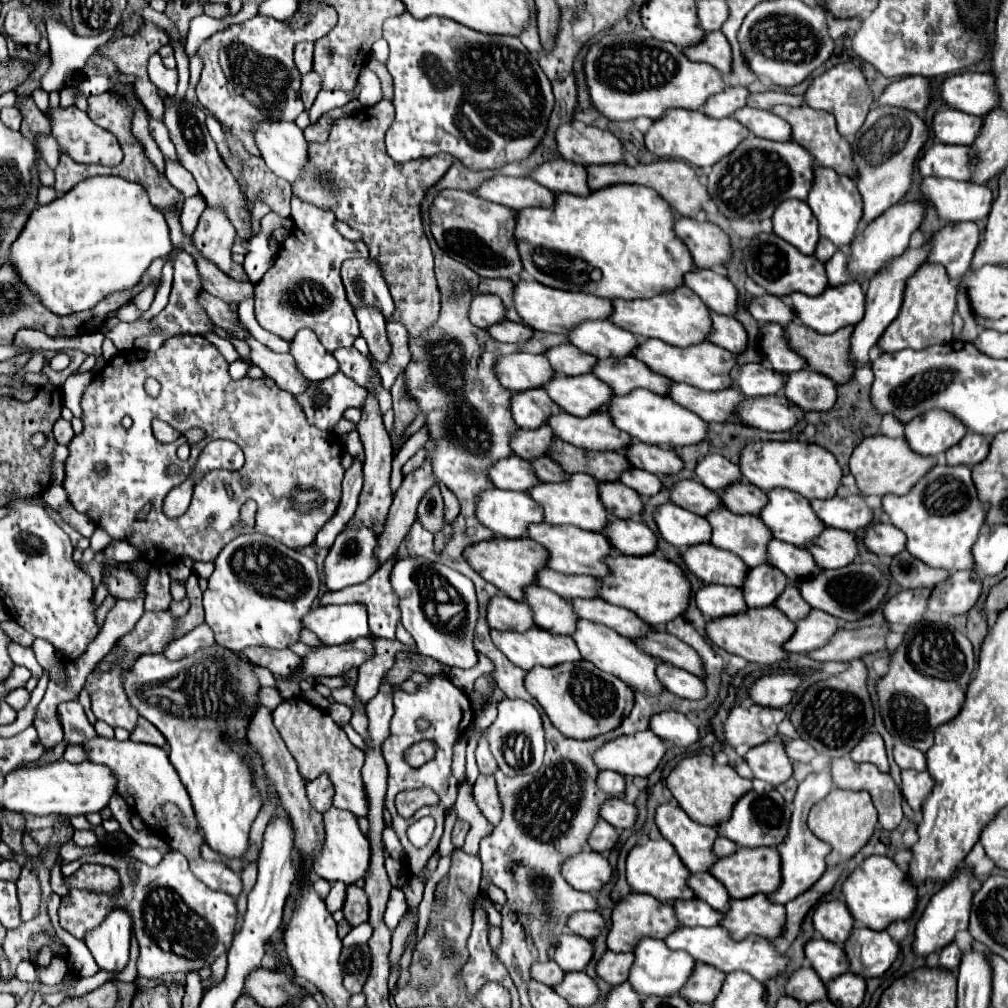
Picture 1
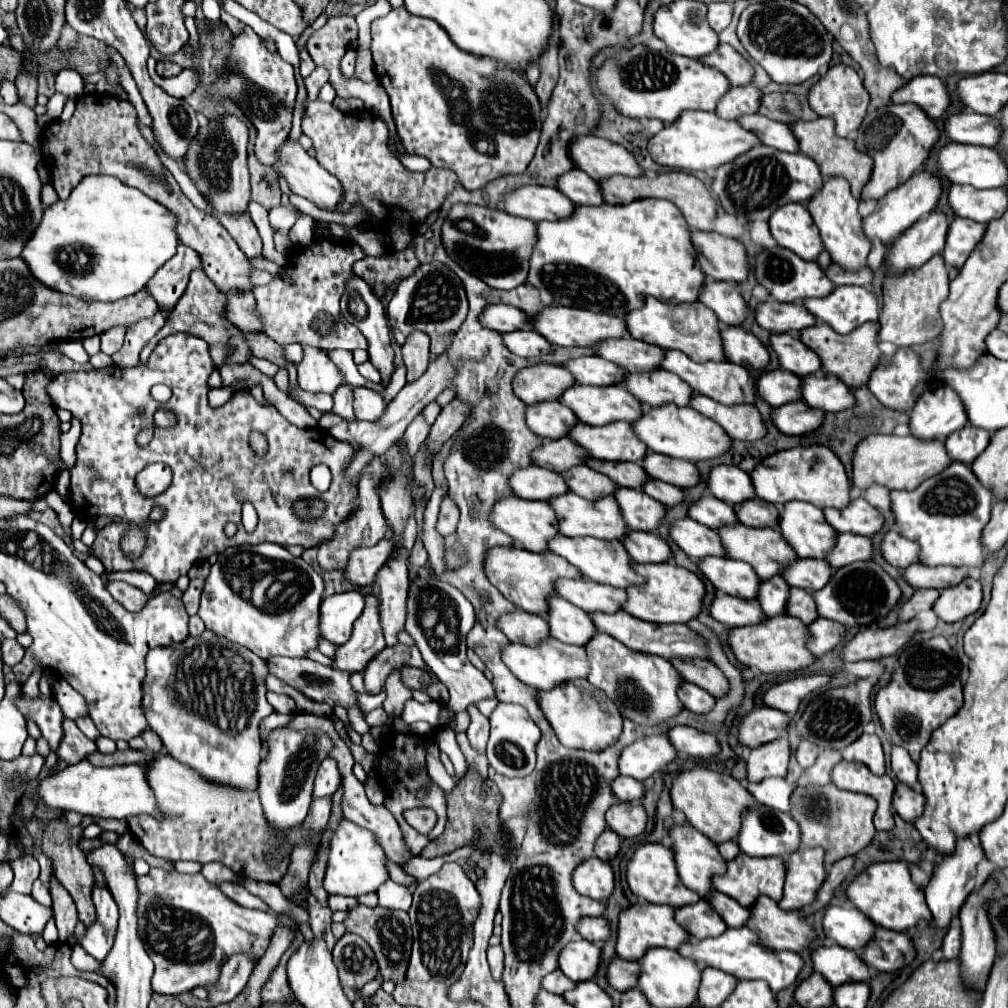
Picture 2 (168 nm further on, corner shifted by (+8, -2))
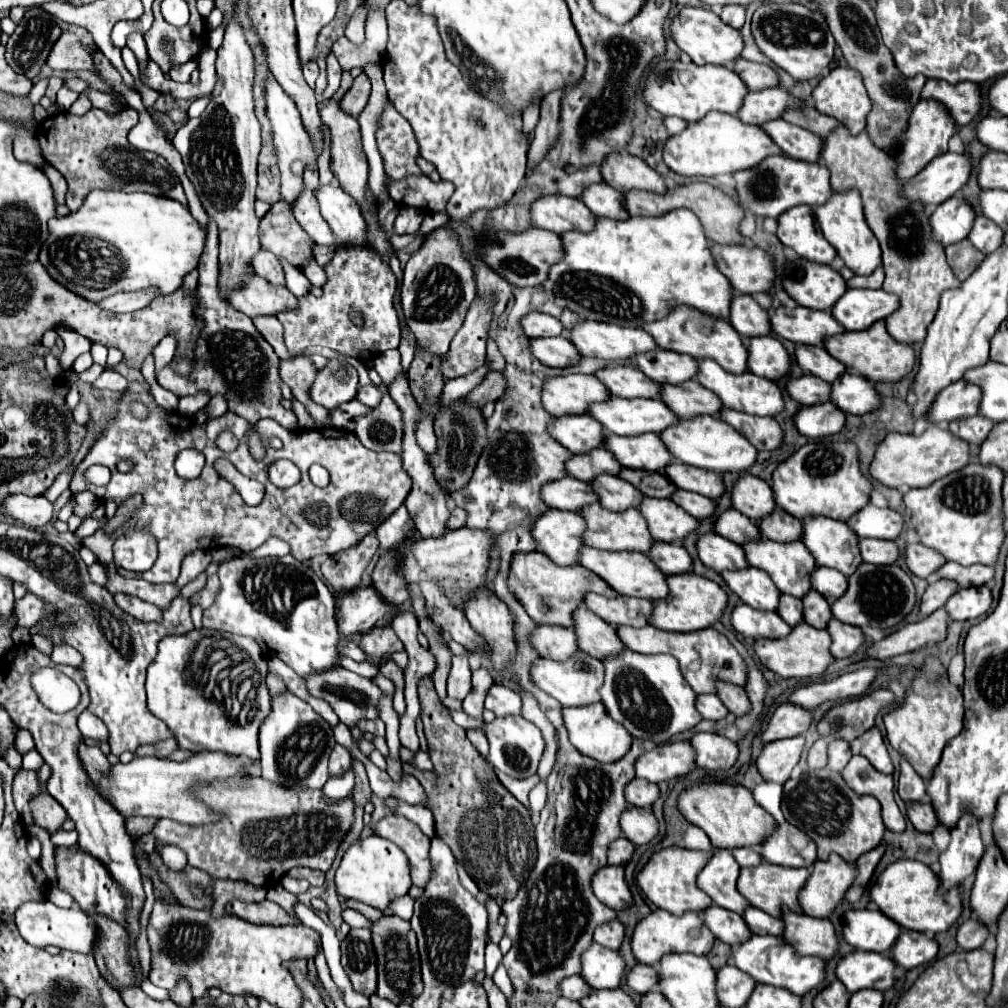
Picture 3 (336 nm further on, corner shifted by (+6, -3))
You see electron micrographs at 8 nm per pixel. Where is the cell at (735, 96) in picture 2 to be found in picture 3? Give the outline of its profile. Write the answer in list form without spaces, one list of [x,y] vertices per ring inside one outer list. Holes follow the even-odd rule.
[[[769,87],[765,91],[747,93],[741,111],[737,111],[737,117],[743,123],[761,125],[765,121],[777,119],[787,107],[799,107],[799,101],[781,87]]]

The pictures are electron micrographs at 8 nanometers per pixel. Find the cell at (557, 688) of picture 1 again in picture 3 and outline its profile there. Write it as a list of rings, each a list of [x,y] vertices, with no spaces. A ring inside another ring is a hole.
[[[601,701],[593,703],[593,705],[581,705],[581,707],[563,707],[561,713],[563,713],[565,729],[569,733],[569,741],[579,753],[593,757],[601,763],[613,763],[629,751],[629,747],[631,747],[629,731],[621,723],[611,719],[611,715],[605,711]]]

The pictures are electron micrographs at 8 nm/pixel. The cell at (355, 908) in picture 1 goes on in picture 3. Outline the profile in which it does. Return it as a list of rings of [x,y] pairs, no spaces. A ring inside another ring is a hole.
[[[383,915],[381,919],[373,921],[371,935],[373,935],[375,953],[377,953],[377,969],[379,969],[377,995],[385,997],[385,999],[389,999],[393,1003],[401,1003],[401,1001],[411,1003],[423,991],[415,931],[411,929],[409,921],[405,921],[401,917]]]

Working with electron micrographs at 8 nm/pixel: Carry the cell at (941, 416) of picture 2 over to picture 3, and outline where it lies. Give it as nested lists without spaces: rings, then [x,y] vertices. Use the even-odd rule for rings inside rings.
[[[963,379],[951,383],[945,387],[935,401],[931,403],[931,409],[927,413],[927,421],[937,425],[937,423],[951,423],[957,419],[967,419],[977,415],[981,401],[981,391],[975,385],[963,383]]]

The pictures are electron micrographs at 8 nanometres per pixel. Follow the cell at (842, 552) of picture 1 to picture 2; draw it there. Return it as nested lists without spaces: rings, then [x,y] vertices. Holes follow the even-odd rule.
[[[841,534],[837,538],[837,546],[827,556],[827,562],[833,568],[847,566],[857,560],[871,560],[873,556],[873,542],[867,536],[855,536],[855,534]]]

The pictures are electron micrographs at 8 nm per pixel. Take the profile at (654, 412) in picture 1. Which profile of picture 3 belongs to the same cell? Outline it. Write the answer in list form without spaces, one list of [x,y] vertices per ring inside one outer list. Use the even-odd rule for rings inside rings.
[[[695,415],[689,419],[677,419],[677,423],[665,431],[661,431],[661,441],[669,449],[671,457],[679,463],[693,465],[699,469],[723,473],[723,471],[747,471],[755,459],[757,459],[757,449],[739,435],[731,425],[725,421],[713,417],[713,415]]]

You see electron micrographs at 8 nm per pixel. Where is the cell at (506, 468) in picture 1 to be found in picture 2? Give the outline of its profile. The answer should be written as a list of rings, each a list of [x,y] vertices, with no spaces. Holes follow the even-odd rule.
[[[539,466],[517,470],[511,476],[511,488],[523,500],[553,500],[569,492],[561,474]]]

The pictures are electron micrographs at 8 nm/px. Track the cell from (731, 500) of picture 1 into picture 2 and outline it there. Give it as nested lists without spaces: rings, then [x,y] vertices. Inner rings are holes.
[[[751,498],[741,504],[737,518],[751,528],[773,528],[779,522],[779,510],[775,504],[763,502],[761,498]]]

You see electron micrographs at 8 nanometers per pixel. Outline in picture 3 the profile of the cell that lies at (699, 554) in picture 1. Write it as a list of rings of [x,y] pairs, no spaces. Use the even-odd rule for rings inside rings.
[[[745,567],[737,571],[721,573],[727,587],[753,609],[775,611],[779,603],[779,589],[773,585],[769,575],[757,567]]]

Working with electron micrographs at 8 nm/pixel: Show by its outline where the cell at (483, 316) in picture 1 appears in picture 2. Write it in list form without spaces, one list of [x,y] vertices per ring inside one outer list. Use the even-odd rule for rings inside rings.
[[[491,304],[481,312],[481,324],[485,328],[497,330],[501,334],[531,328],[533,318],[527,316],[523,310],[507,304]]]

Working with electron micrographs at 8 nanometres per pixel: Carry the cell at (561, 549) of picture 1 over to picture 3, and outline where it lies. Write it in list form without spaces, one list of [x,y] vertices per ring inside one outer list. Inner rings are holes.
[[[581,547],[579,551],[579,563],[599,575],[603,581],[607,581],[619,595],[631,595],[631,597],[643,597],[643,599],[661,599],[667,597],[669,589],[665,583],[665,575],[651,563],[651,559],[637,551],[601,551],[595,547]]]

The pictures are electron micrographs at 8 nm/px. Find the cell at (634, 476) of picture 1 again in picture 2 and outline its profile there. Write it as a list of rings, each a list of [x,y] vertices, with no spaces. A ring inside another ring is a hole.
[[[647,480],[647,484],[643,486],[643,492],[667,506],[675,506],[685,500],[685,494],[681,488],[677,488],[673,484],[665,484],[661,480]]]

